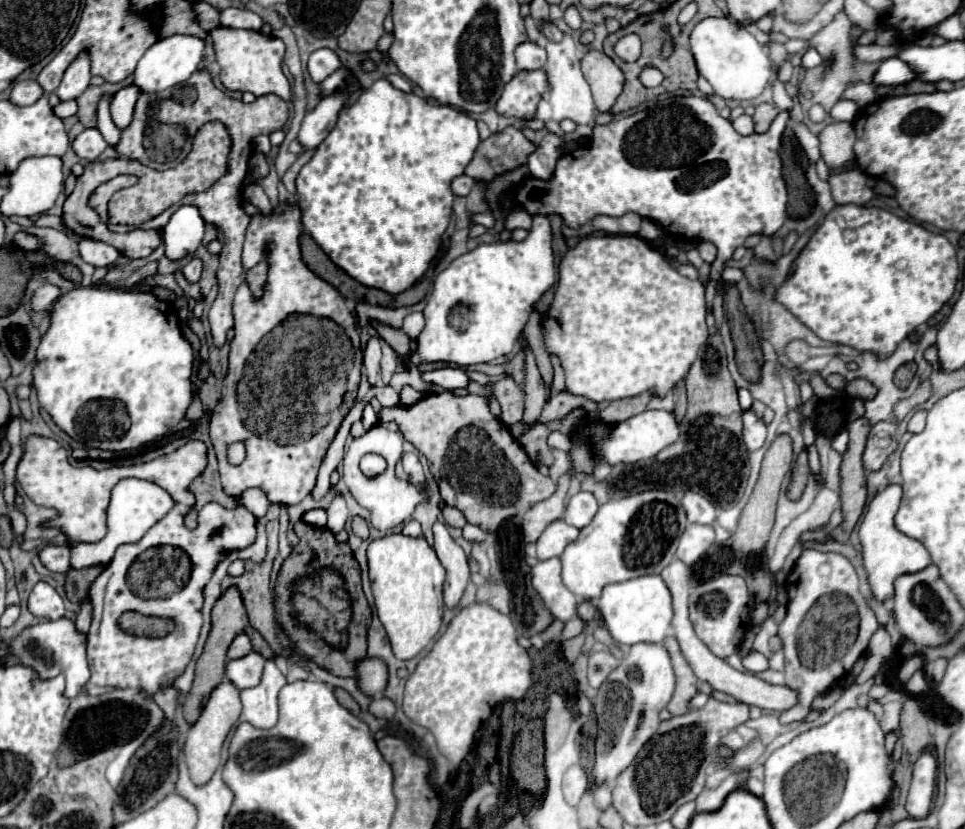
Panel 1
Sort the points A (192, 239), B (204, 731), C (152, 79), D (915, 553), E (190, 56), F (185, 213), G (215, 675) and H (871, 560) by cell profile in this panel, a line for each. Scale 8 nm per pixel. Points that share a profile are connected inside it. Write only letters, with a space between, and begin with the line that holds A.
A F
B
C E
D H
G

